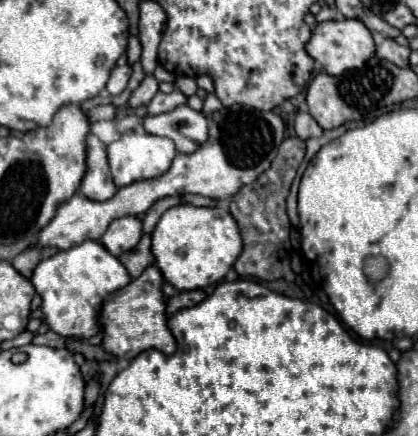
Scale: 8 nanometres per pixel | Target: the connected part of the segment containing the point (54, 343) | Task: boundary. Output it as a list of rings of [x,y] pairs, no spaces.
[[[48,330],[44,336],[36,334],[34,342],[36,342],[36,344],[50,346],[50,348],[64,348],[64,346],[66,346],[66,338],[62,338],[60,334],[56,334],[56,332],[52,332],[52,330]]]

